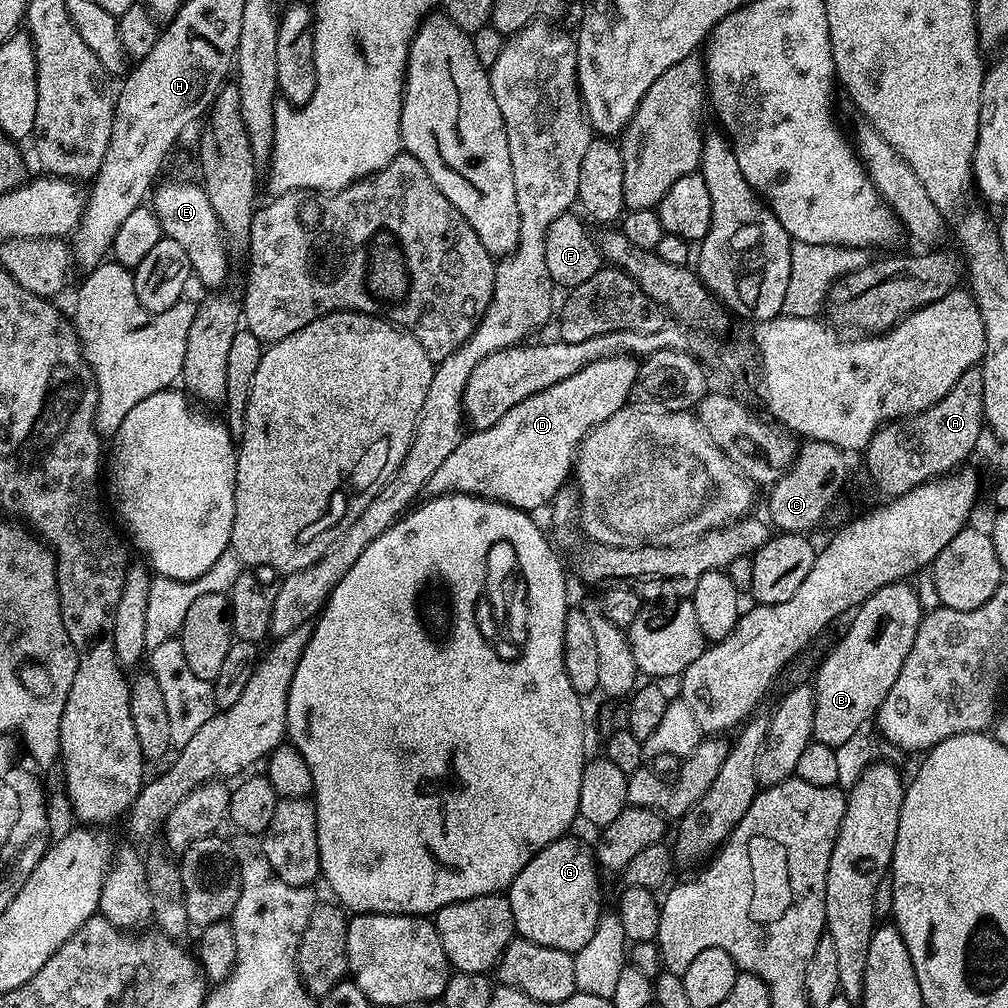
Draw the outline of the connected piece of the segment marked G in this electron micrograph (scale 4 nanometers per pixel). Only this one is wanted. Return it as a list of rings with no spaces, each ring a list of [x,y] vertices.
[[[565,834],[559,840],[546,846],[523,870],[506,890],[510,910],[514,914],[515,935],[522,940],[538,942],[538,946],[550,946],[554,950],[578,953],[591,938],[602,915],[600,908],[600,880],[596,877],[598,865],[593,849],[588,848],[572,834]]]

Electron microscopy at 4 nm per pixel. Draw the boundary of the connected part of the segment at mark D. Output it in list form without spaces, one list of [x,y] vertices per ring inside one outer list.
[[[628,354],[598,358],[598,362],[590,362],[582,370],[578,370],[578,374],[570,374],[570,378],[562,378],[562,382],[554,382],[554,386],[550,386],[546,390],[542,390],[538,394],[518,402],[518,406],[514,406],[506,414],[502,414],[502,418],[498,418],[498,422],[494,426],[469,431],[464,439],[460,440],[458,446],[454,446],[454,451],[445,458],[442,466],[438,466],[438,470],[434,470],[434,474],[430,474],[430,482],[426,489],[427,495],[429,497],[450,496],[453,492],[461,492],[467,496],[480,496],[483,500],[497,500],[503,504],[520,508],[523,512],[529,514],[536,514],[539,508],[547,509],[551,505],[552,499],[558,494],[558,490],[569,483],[570,477],[574,472],[576,449],[580,447],[580,443],[588,435],[588,431],[591,428],[597,428],[602,422],[606,422],[606,418],[610,418],[610,414],[614,414],[620,408],[623,408],[625,404],[629,403],[632,387],[636,381],[639,369],[640,364]]]

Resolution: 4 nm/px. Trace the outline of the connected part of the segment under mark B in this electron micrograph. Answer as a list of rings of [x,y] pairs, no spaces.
[[[911,583],[887,584],[870,594],[870,598],[863,600],[859,608],[855,609],[852,618],[844,637],[821,662],[820,669],[816,672],[816,684],[814,683],[816,705],[812,734],[815,743],[835,749],[862,732],[863,724],[867,720],[869,723],[875,717],[882,702],[886,702],[886,694],[890,694],[890,688],[897,681],[898,674],[902,674],[902,666],[906,662],[906,656],[910,654],[910,646],[914,646],[914,636],[918,634],[922,619],[920,596]]]

